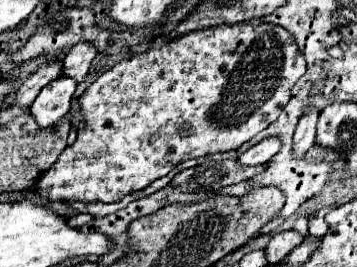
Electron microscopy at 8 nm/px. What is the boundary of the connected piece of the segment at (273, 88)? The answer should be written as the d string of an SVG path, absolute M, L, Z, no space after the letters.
M237 23L197 29L163 47L149 49L99 75L79 97L83 127L73 145L39 175L37 195L49 201L101 201L115 203L125 195L145 189L165 175L165 163L175 167L187 159L223 153L241 147L273 123L291 97L291 87L305 73L305 61L293 37L277 25Z

